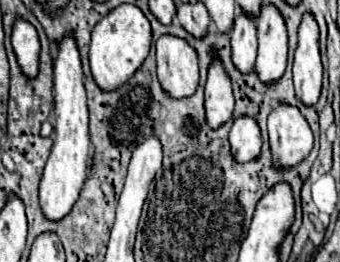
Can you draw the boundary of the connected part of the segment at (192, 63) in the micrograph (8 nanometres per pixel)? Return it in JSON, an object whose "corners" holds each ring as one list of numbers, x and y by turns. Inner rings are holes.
{"corners":[[161,35,157,39,157,75,169,95,177,99,193,95,199,83,197,51,181,37]]}

